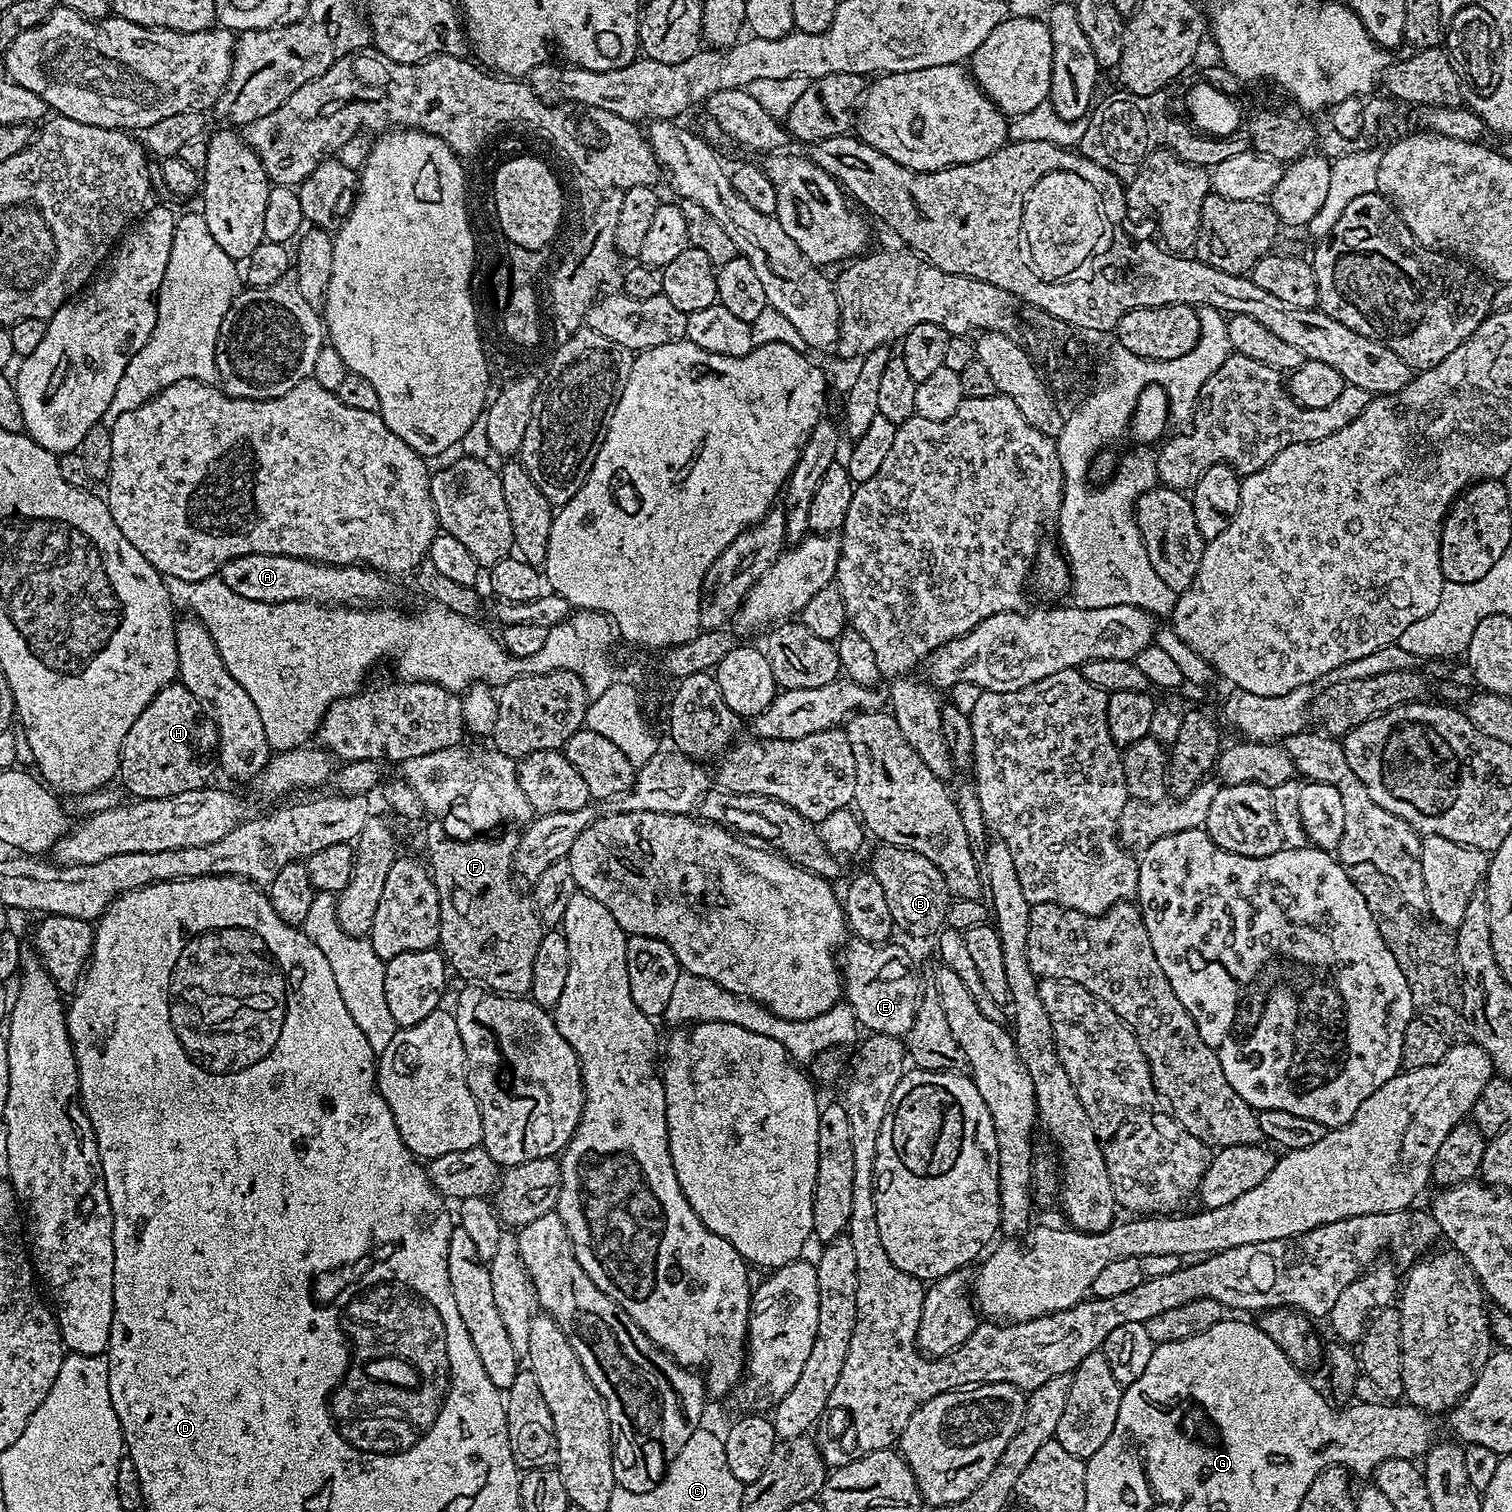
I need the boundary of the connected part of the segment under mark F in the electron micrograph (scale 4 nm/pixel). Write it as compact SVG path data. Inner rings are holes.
M436 822L430 824L428 837L424 840L425 846L428 847L426 864L438 890L440 903L438 948L444 953L449 969L453 973L457 972L464 982L475 981L477 985L487 988L490 992L498 992L502 996L527 997L534 976L534 954L538 950L538 942L544 936L545 929L532 909L531 899L516 889L512 855L516 853L517 837L513 835L500 836L497 840L488 840L492 838L452 840L440 824ZM476 912L484 912L477 924Z

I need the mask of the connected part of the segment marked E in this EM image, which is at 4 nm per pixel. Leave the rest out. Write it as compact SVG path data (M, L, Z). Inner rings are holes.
M852 938L843 945L838 967L842 973L842 992L852 1007L857 1025L868 1028L864 1030L872 1034L907 1037L916 1006L922 999L920 976L911 954L896 942L872 944Z

